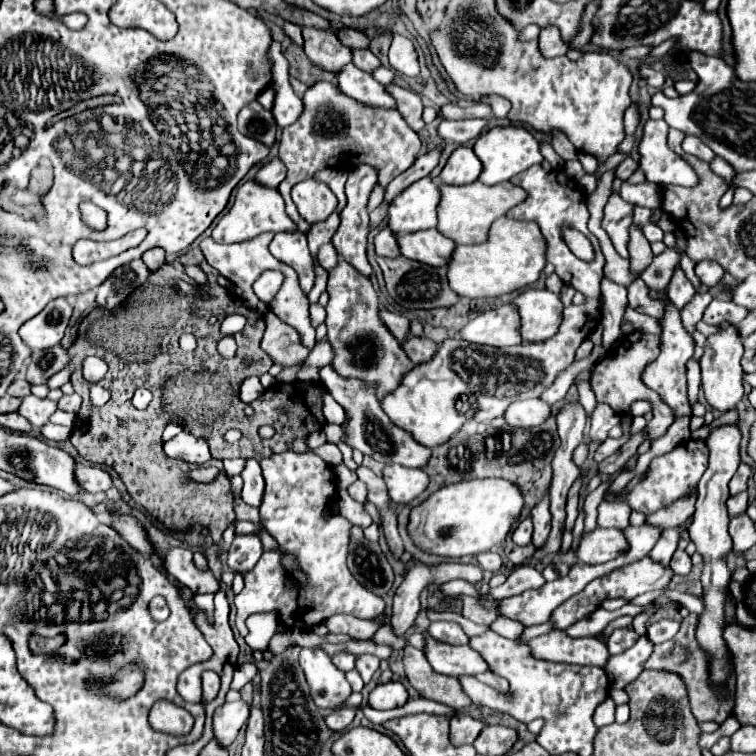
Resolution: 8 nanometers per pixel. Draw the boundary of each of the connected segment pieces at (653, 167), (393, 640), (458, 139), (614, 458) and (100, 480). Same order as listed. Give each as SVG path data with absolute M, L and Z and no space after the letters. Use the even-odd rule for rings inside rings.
M648 120L644 126L644 138L640 140L640 168L644 170L648 182L654 184L678 184L696 186L700 182L698 174L672 152L666 144L668 124L664 120Z
M385 624L374 634L372 640L377 644L384 644L390 646L393 650L402 650L409 644L404 638L395 636L390 624Z
M444 120L438 126L438 136L444 142L456 142L456 144L468 144L468 140L478 138L482 128L486 126L486 120Z
M642 430L640 434L634 434L616 454L612 454L612 456L608 456L606 460L602 460L600 464L598 464L598 474L608 474L608 476L612 476L612 474L616 474L616 472L620 472L620 468L636 454L636 448L642 444L646 440L646 432Z
M76 464L74 478L76 478L76 484L86 492L102 492L102 490L108 490L112 486L112 478L100 466Z

